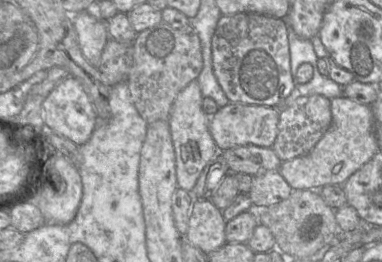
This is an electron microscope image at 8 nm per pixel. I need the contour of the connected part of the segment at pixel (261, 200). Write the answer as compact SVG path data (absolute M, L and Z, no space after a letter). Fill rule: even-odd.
M269 170L252 176L248 196L254 208L266 208L287 199L292 191L278 170Z

